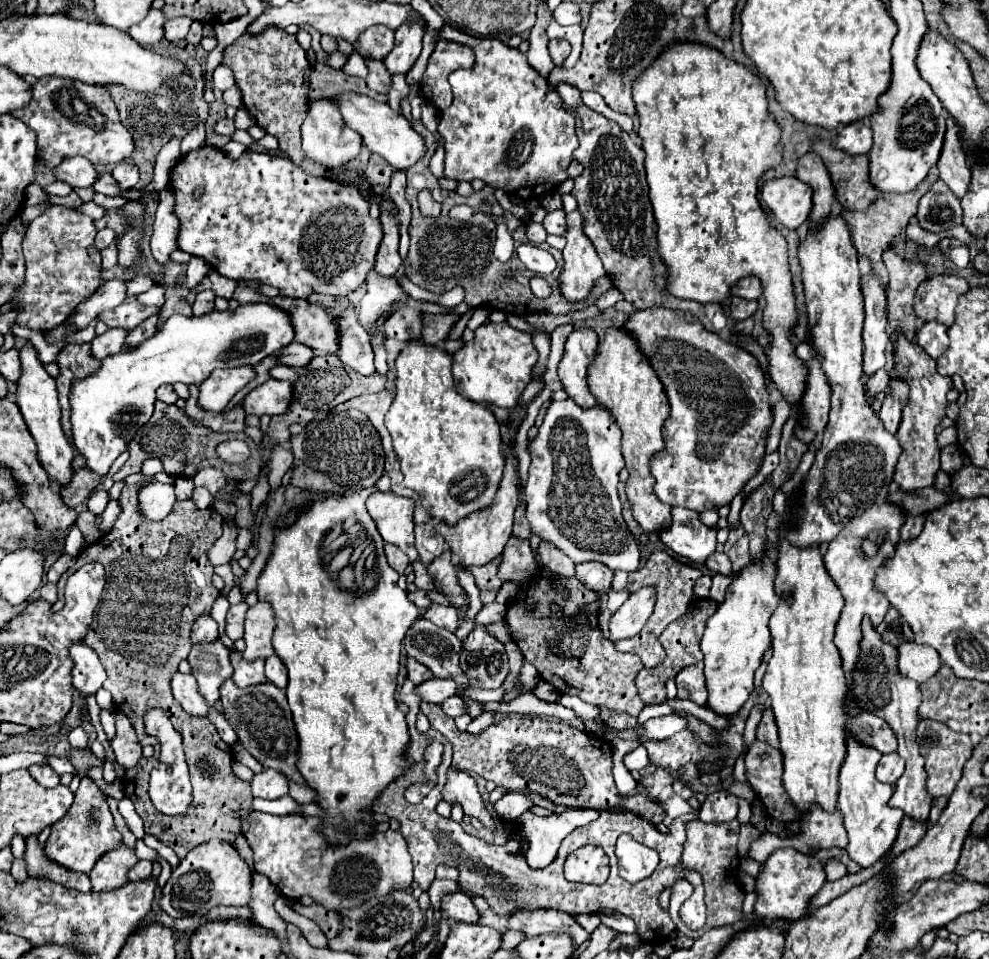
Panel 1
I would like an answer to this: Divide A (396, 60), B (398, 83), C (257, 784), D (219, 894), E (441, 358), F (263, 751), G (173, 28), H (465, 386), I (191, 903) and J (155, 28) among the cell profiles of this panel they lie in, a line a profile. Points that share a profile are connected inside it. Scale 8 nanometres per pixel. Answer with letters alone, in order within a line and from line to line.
A
B
C
D I
E
F
G
H
J

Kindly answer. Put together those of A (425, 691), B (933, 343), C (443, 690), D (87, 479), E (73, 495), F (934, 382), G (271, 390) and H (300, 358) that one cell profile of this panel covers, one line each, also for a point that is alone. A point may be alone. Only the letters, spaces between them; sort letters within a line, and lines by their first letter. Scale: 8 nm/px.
A C
B
D E
F
G
H

